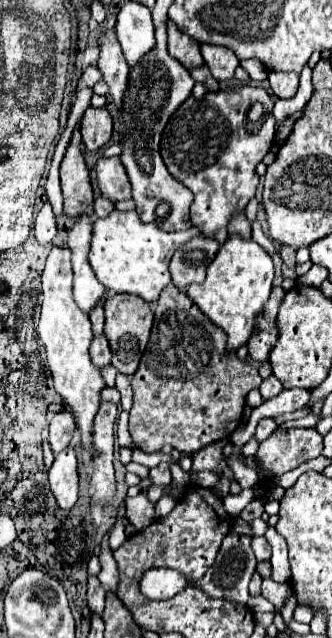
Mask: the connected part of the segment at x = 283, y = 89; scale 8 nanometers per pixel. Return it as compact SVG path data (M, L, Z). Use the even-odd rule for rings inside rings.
M271 71L269 73L269 83L271 83L271 91L277 97L289 99L289 97L295 97L295 93L297 93L299 75L297 73L277 73L277 71Z

